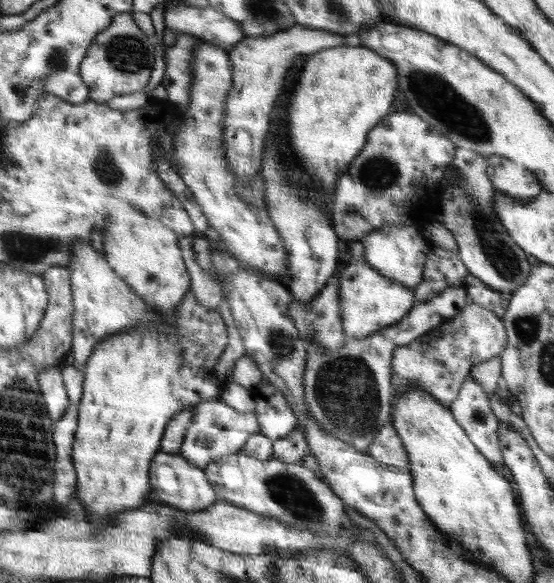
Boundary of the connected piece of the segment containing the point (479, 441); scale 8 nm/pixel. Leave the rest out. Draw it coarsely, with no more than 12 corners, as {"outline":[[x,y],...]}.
{"outline":[[470,375],[451,411],[481,453],[502,458],[500,420]]}

